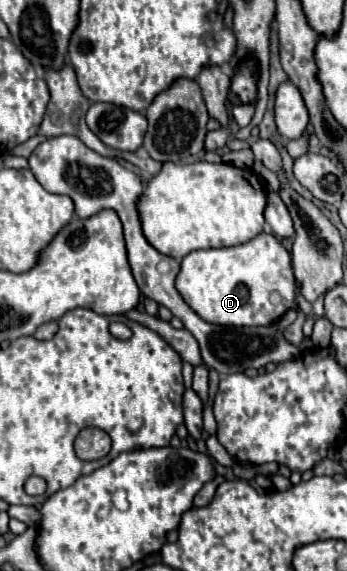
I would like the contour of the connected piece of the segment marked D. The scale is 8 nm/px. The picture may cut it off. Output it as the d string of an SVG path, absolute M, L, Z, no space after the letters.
M264 232L240 246L190 252L180 264L176 290L200 318L220 326L268 326L280 320L296 298L290 254Z

